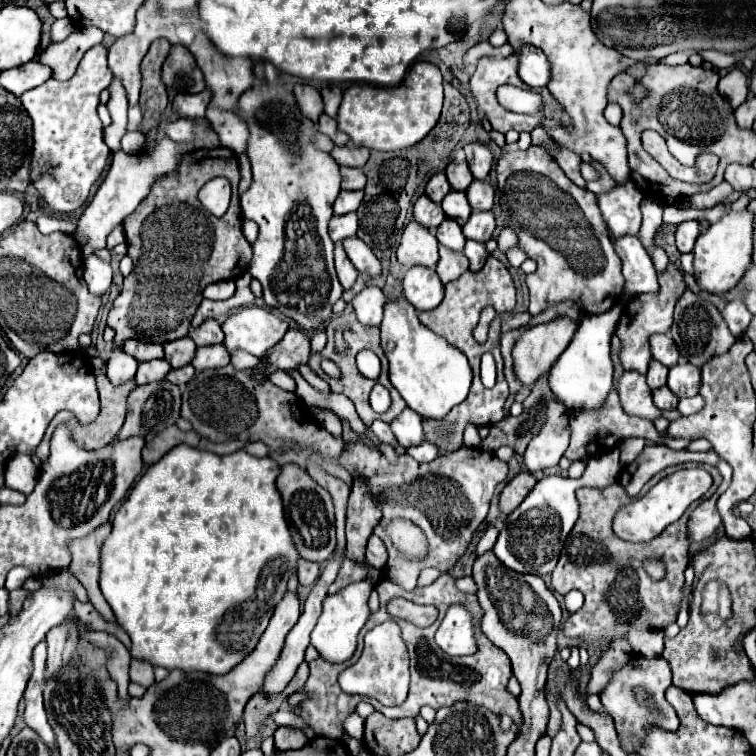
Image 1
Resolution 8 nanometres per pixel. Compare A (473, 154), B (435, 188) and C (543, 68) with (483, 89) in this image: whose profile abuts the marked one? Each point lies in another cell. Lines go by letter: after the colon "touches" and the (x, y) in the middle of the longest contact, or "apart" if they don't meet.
A: apart
B: apart
C: touches (518, 71)

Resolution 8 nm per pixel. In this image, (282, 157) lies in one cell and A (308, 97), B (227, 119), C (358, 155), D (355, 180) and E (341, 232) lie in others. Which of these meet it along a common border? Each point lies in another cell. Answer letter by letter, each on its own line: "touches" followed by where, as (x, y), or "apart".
A: touches (299, 106)
B: touches (246, 126)
C: touches (335, 160)
D: touches (341, 178)
E: touches (328, 231)

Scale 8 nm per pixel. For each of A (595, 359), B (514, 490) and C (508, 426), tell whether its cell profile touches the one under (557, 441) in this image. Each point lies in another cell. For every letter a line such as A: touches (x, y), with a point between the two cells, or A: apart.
A: touches (564, 405)
B: touches (531, 473)
C: touches (542, 427)

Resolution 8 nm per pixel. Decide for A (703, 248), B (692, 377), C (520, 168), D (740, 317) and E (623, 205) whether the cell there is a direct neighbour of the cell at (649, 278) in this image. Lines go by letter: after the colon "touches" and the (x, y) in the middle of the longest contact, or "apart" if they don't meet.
A: apart
B: apart
C: touches (621, 265)
D: apart
E: touches (625, 235)

